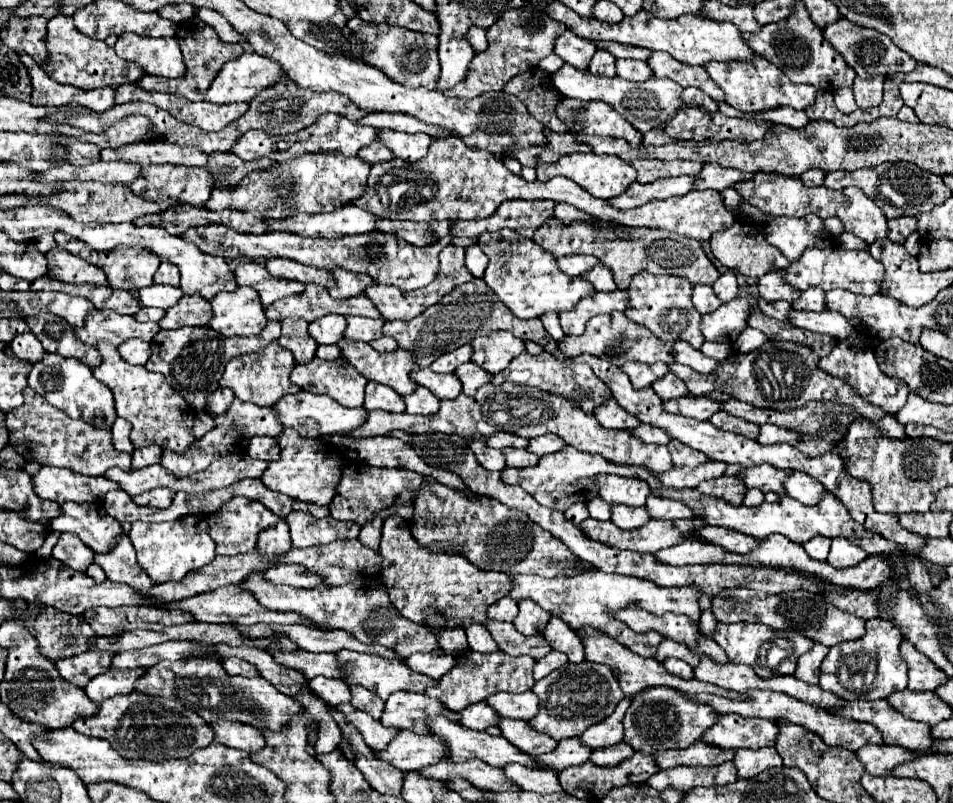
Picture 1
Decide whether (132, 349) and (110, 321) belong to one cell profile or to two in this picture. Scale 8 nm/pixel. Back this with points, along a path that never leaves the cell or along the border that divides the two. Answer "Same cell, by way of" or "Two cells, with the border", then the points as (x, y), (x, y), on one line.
Two cells, with the border (117, 347), (119, 347), (121, 344), (124, 344), (127, 340), (130, 339), (141, 339), (145, 342), (151, 343)

